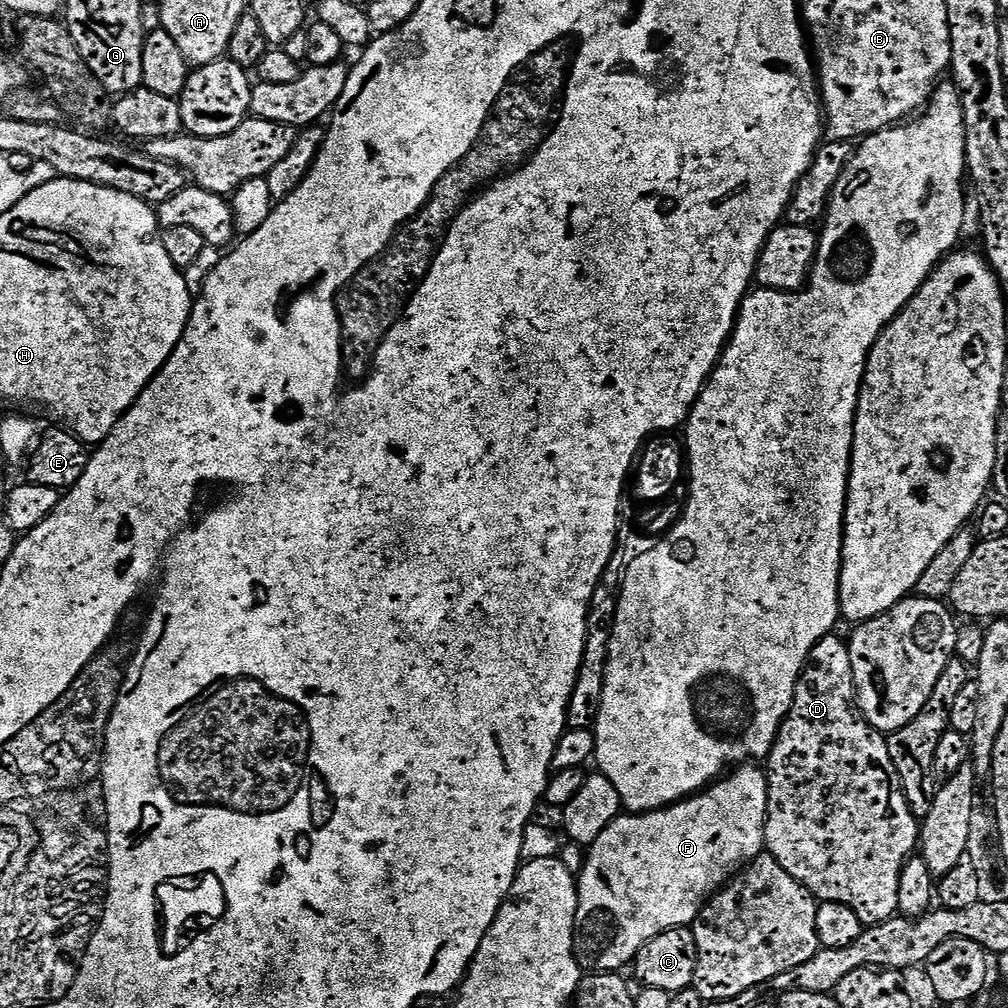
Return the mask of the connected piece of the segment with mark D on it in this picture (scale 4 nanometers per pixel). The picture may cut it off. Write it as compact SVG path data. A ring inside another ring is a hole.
M836 634L822 637L808 652L808 660L801 668L800 675L796 678L796 686L792 690L792 702L783 713L776 740L772 743L772 751L766 757L768 813L764 822L764 846L767 855L773 856L782 866L782 870L786 870L786 874L790 874L804 889L811 892L817 901L845 904L861 920L861 925L871 926L892 919L898 912L898 882L904 868L904 863L900 861L900 852L904 852L904 836L900 836L900 828L896 828L892 820L884 820L884 808L904 808L907 802L898 774L894 770L894 762L890 758L885 733L869 726L867 720L854 707L853 696L852 667L847 643L843 639L839 640Z

